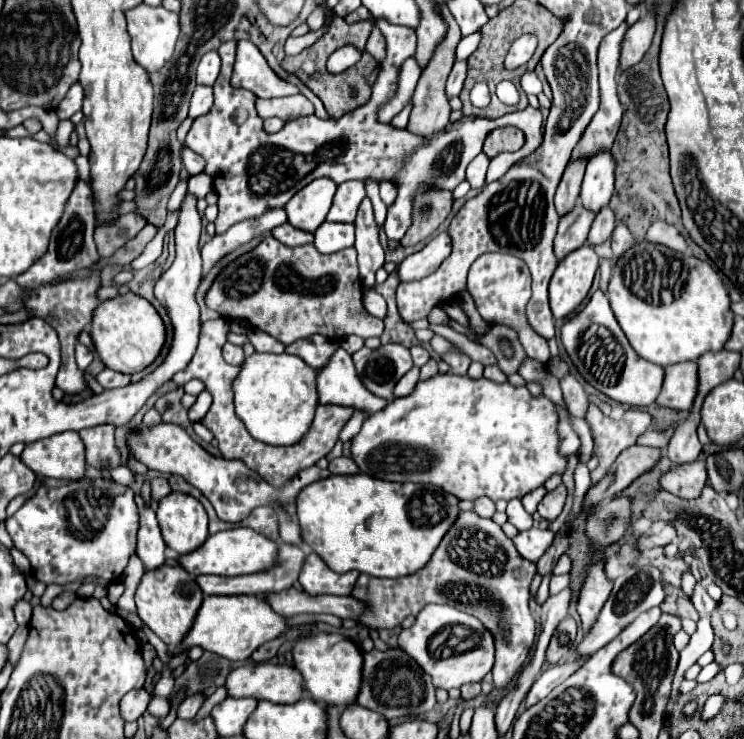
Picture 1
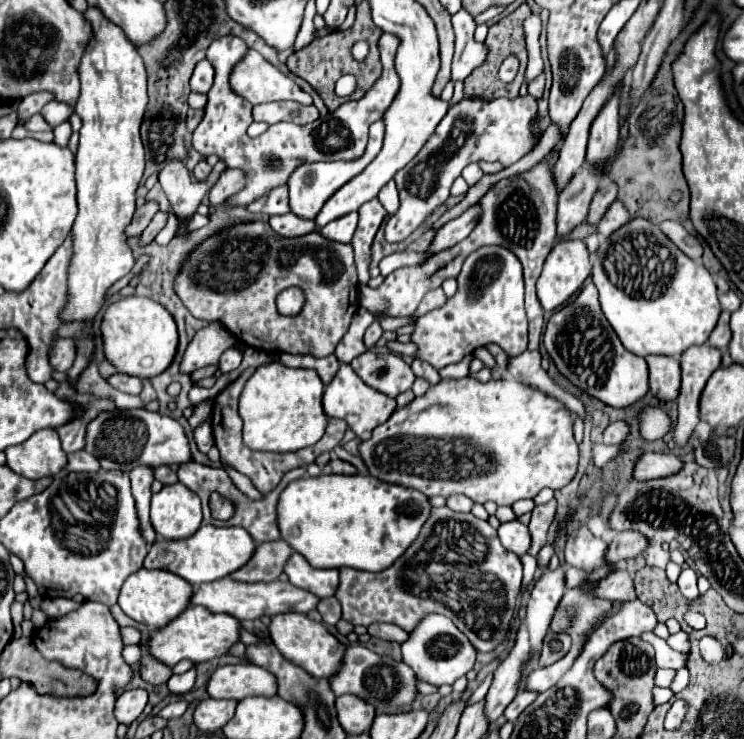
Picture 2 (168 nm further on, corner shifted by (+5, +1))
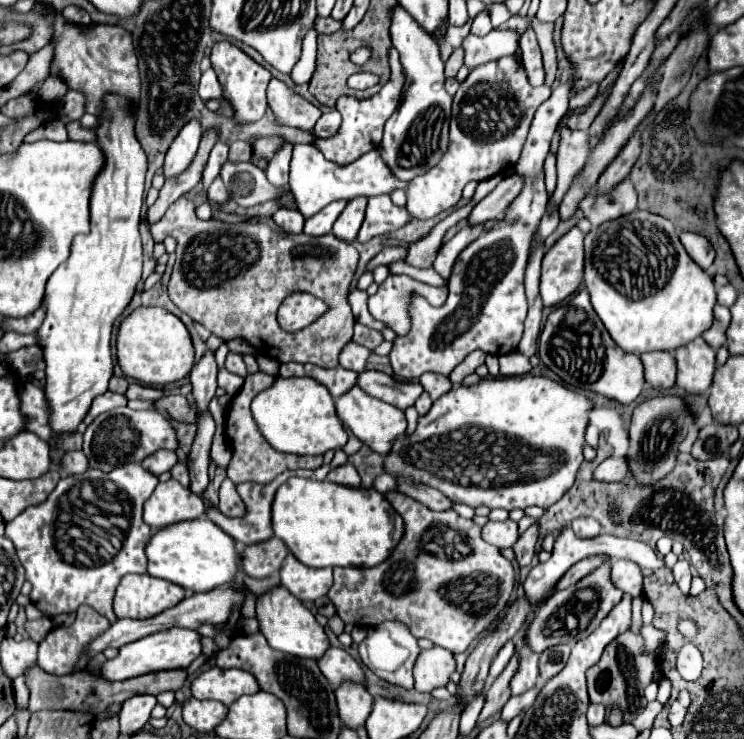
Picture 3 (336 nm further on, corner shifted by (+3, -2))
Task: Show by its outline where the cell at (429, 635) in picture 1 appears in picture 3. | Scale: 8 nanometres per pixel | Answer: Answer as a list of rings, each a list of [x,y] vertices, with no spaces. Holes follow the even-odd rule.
[[[432,647],[422,651],[414,665],[414,689],[420,693],[430,693],[436,687],[444,687],[454,669],[456,663],[448,649]]]

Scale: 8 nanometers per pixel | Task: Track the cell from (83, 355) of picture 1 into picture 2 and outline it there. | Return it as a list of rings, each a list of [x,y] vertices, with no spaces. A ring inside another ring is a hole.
[[[58,338],[50,352],[50,364],[58,372],[66,372],[70,364],[74,364],[74,340],[72,338]]]

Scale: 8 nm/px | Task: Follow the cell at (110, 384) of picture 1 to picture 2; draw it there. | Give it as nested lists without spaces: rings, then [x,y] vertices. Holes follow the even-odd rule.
[[[112,374],[108,378],[108,384],[126,394],[140,394],[140,390],[142,390],[142,380],[128,376],[128,374]]]

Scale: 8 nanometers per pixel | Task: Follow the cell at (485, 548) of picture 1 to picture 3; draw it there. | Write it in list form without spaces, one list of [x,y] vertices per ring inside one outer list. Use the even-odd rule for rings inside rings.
[[[390,491],[384,493],[396,513],[404,519],[404,535],[392,555],[376,567],[334,567],[334,585],[328,599],[334,603],[338,617],[356,627],[372,627],[384,621],[402,621],[416,639],[430,639],[448,651],[462,653],[484,633],[506,609],[514,587],[514,565],[500,551],[480,537],[480,527],[454,511],[432,511],[418,501]]]

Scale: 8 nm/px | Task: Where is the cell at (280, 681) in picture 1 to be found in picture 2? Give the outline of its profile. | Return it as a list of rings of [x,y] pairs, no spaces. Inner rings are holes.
[[[228,664],[214,670],[208,680],[208,694],[212,698],[242,700],[248,696],[272,698],[278,694],[274,674],[256,664]]]

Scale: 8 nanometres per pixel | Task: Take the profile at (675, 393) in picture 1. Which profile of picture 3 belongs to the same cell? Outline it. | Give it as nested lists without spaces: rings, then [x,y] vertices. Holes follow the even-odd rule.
[[[652,351],[640,355],[644,365],[644,379],[654,389],[666,391],[672,389],[676,383],[676,361],[674,355],[668,351]]]

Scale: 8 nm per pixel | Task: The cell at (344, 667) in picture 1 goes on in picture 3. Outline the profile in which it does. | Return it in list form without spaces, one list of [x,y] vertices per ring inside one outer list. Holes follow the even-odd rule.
[[[276,585],[270,591],[256,597],[256,619],[260,623],[260,633],[266,637],[268,645],[272,645],[278,651],[284,651],[296,657],[318,659],[330,647],[324,627],[314,619],[312,611],[304,607],[302,601],[292,597],[290,591],[286,591],[282,585]]]

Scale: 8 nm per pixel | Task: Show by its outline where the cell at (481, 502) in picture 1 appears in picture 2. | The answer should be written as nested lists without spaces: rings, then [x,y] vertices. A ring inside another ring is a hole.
[[[450,496],[446,504],[448,504],[448,508],[452,508],[454,512],[470,512],[472,506],[474,506],[474,502],[472,502],[470,498],[466,498],[466,496]]]

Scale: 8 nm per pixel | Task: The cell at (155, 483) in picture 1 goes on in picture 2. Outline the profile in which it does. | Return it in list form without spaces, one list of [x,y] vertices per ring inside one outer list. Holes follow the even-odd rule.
[[[158,466],[158,468],[154,470],[154,478],[156,478],[156,480],[160,480],[164,486],[178,482],[176,472],[174,472],[172,468],[168,468],[168,466]]]

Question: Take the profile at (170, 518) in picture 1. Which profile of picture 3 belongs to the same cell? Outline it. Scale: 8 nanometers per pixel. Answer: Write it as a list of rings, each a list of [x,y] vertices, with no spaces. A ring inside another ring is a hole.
[[[176,479],[158,483],[150,499],[144,503],[144,521],[152,527],[152,531],[202,515],[204,515],[202,497],[182,487]]]

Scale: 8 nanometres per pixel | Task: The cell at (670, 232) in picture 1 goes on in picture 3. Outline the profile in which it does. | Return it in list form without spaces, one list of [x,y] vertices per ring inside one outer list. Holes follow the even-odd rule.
[[[682,233],[680,235],[680,241],[684,245],[684,249],[688,251],[688,255],[704,269],[708,271],[712,261],[714,261],[714,249],[712,245],[708,243],[708,239],[696,235],[696,233]]]

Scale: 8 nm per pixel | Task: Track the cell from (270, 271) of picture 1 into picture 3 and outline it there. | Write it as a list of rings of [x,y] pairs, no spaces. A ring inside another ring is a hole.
[[[180,197],[158,223],[150,225],[156,243],[166,237],[176,239],[176,261],[168,283],[172,303],[220,339],[242,337],[254,349],[258,347],[258,353],[280,363],[296,361],[324,369],[336,367],[338,355],[350,343],[356,323],[348,305],[348,289],[358,265],[358,251],[332,233],[322,237],[288,235],[266,217],[236,225],[216,219],[200,221],[195,210],[190,199]],[[296,291],[316,295],[330,311],[306,329],[288,333],[280,329],[276,313],[280,303]]]

